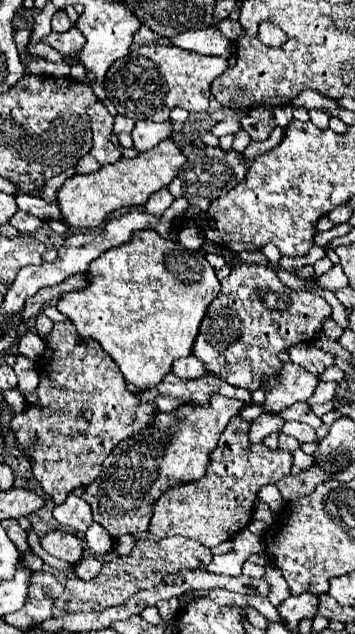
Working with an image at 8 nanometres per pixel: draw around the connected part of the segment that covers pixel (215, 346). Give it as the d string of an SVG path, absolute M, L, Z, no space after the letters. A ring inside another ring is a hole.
M234 266L230 276L220 284L220 294L212 300L202 318L192 354L202 360L206 374L218 376L224 382L250 392L258 390L268 376L282 372L280 352L318 338L322 322L332 314L332 308L324 298L286 288L274 270L262 270L260 266ZM268 292L274 294L274 308L266 308L264 304Z

